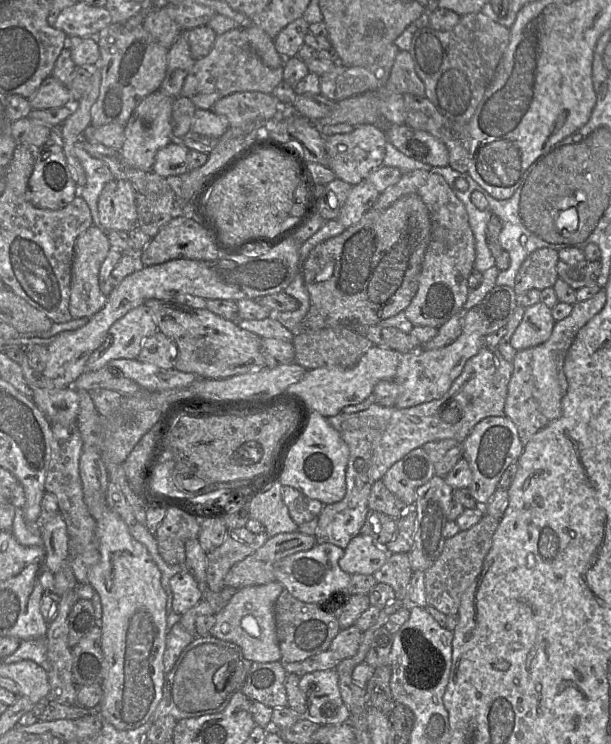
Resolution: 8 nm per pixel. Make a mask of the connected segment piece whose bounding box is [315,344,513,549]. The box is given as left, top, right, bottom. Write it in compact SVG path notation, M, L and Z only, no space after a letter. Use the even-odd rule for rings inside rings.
M484 344L478 353L466 362L462 373L439 399L409 408L385 407L376 403L359 412L340 412L335 416L328 417L329 424L340 433L349 447L345 480L346 493L341 501L323 506L318 516L318 526L315 532L316 543L331 543L345 549L350 540L360 534L369 511L368 499L372 485L381 480L389 468L410 451L423 447L431 441L454 439L462 442L481 420L490 416L504 417L504 406L512 371L513 363L504 359L497 346L489 347Z

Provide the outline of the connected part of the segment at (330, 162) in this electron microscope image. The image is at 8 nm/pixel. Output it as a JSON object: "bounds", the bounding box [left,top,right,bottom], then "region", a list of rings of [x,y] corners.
{"bounds":[324,123,387,186],"region":[[[380,123],[363,124],[354,127],[350,133],[324,137],[327,166],[334,172],[336,178],[343,180],[351,186],[367,181],[368,176],[382,166],[387,138],[384,126],[381,126]]]}

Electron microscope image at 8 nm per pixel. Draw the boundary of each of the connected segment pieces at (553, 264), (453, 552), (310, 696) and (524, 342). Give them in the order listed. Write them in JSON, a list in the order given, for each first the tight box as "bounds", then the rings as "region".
[{"bounds":[515,248,558,296],"region":[[[540,248],[529,254],[515,277],[515,294],[519,296],[530,289],[553,288],[558,278],[558,261],[558,251],[552,248]]]},{"bounds":[425,514,500,616],"region":[[[484,514],[482,519],[468,530],[461,530],[452,538],[447,538],[444,548],[425,573],[425,592],[428,606],[437,609],[446,616],[458,616],[462,595],[478,578],[488,555],[492,538],[500,520]]]},{"bounds":[299,670,351,725],"region":[[[336,670],[315,671],[300,677],[299,688],[307,698],[307,715],[319,725],[348,723],[351,713],[344,704]]]},{"bounds":[510,302,556,351],"region":[[[538,302],[525,307],[522,320],[511,337],[510,343],[516,351],[545,343],[551,336],[556,321],[552,309]]]}]

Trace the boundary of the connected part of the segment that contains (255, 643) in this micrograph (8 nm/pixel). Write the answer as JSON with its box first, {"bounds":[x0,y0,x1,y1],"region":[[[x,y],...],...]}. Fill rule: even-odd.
{"bounds":[210,581,284,663],"region":[[[277,581],[238,589],[228,603],[216,613],[210,635],[236,644],[243,657],[251,662],[269,663],[281,660],[276,635],[275,604],[284,587]]]}

